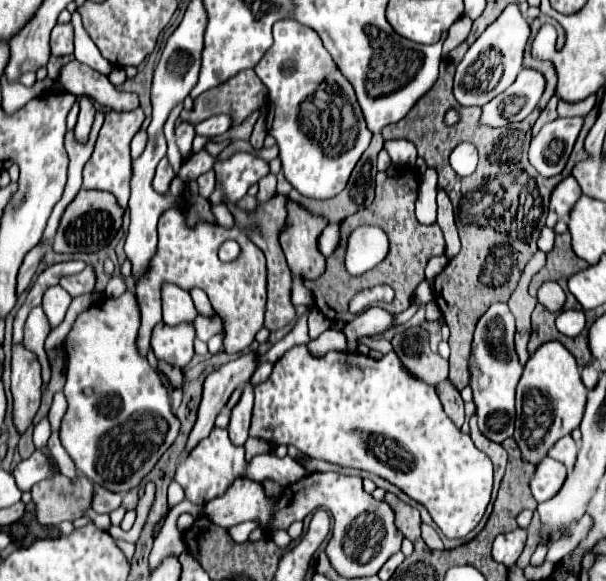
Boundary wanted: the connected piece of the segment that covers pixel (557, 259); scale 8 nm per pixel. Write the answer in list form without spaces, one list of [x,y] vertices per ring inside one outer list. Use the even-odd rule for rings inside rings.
[[[559,220],[554,227],[555,245],[553,249],[547,253],[547,263],[545,267],[535,275],[529,285],[529,295],[535,297],[539,285],[542,285],[547,281],[557,281],[565,295],[567,295],[567,301],[563,305],[563,309],[581,309],[577,299],[567,291],[567,277],[573,275],[575,271],[581,271],[581,269],[587,269],[587,261],[575,257],[575,253],[571,253],[571,237],[569,237],[567,223],[563,220]],[[553,277],[553,279],[549,279]],[[563,281],[563,283],[561,283]]]

